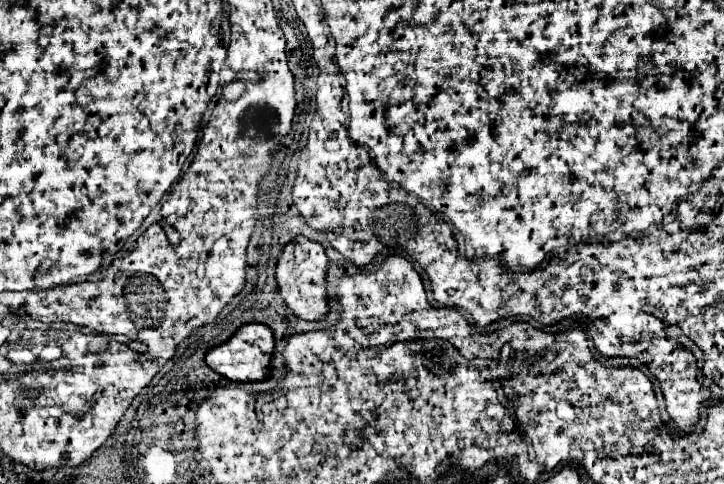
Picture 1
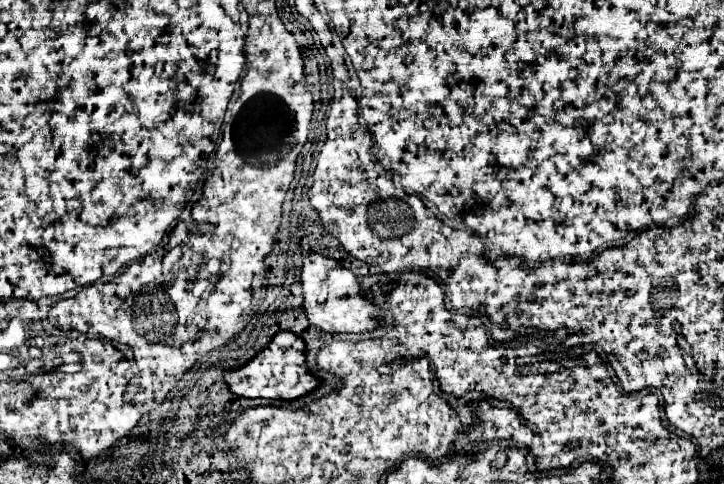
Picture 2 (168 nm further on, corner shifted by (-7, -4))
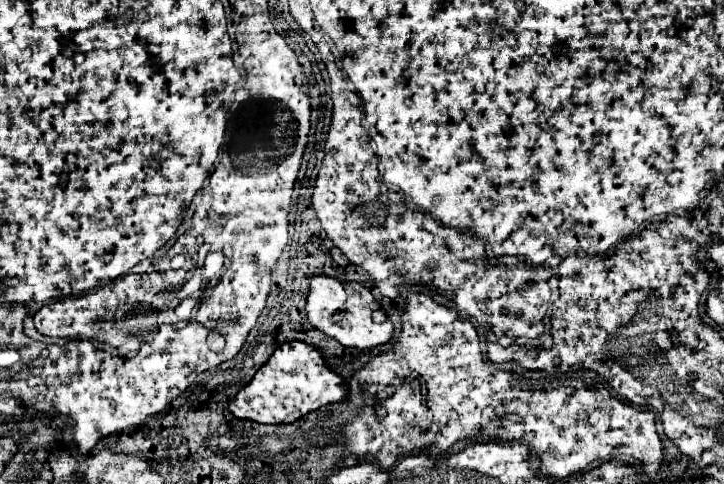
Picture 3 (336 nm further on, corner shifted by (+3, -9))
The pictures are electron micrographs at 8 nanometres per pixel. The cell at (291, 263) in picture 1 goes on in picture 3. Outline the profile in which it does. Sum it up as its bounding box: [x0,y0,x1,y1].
[307,277,393,351]

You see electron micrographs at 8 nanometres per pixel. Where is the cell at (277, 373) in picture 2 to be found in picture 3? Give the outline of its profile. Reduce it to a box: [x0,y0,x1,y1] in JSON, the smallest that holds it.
[229,341,347,423]

